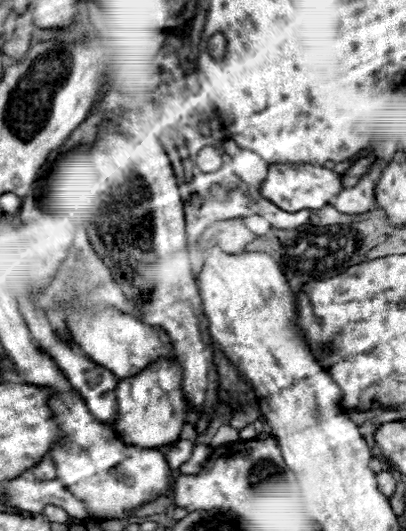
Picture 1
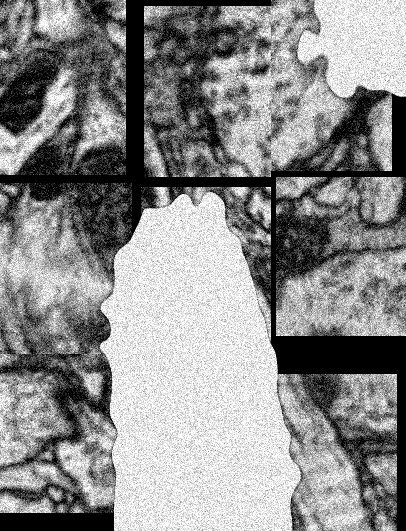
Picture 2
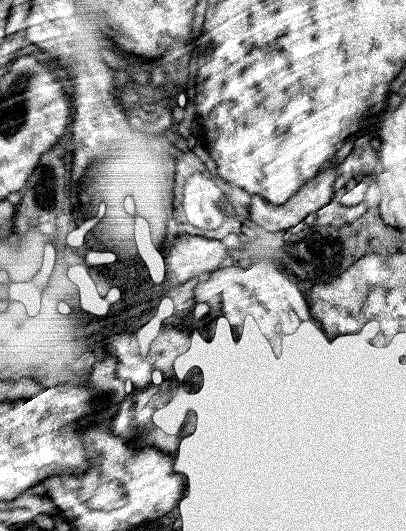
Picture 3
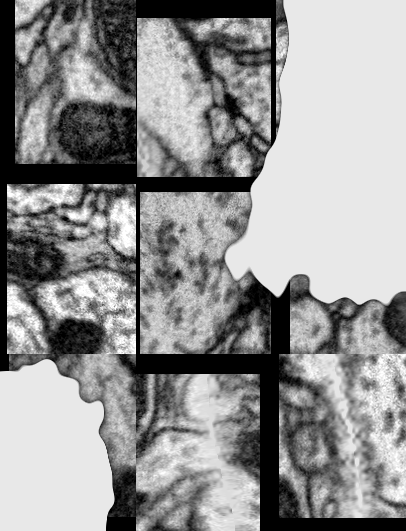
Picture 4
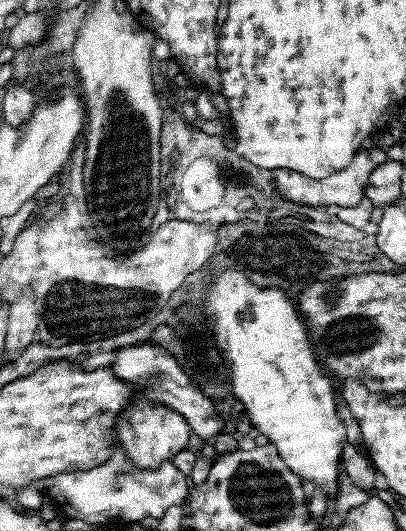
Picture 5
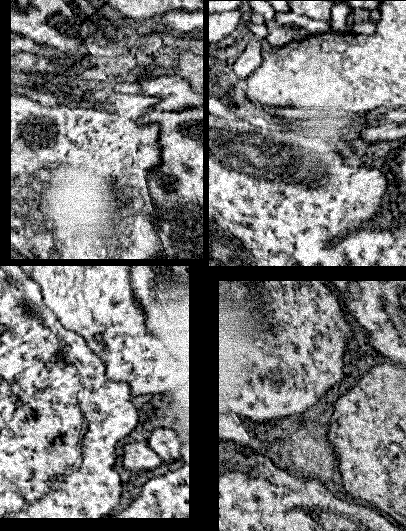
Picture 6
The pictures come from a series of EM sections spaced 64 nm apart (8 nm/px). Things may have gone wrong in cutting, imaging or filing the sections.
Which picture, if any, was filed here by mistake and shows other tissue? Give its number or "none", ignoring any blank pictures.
6

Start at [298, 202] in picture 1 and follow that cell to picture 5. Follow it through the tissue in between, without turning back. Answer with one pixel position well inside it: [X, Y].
[343, 192]

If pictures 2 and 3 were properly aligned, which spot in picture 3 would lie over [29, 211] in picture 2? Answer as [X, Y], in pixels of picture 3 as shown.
[30, 223]

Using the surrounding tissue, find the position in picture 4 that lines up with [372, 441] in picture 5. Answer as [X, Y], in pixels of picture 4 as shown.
[235, 93]

